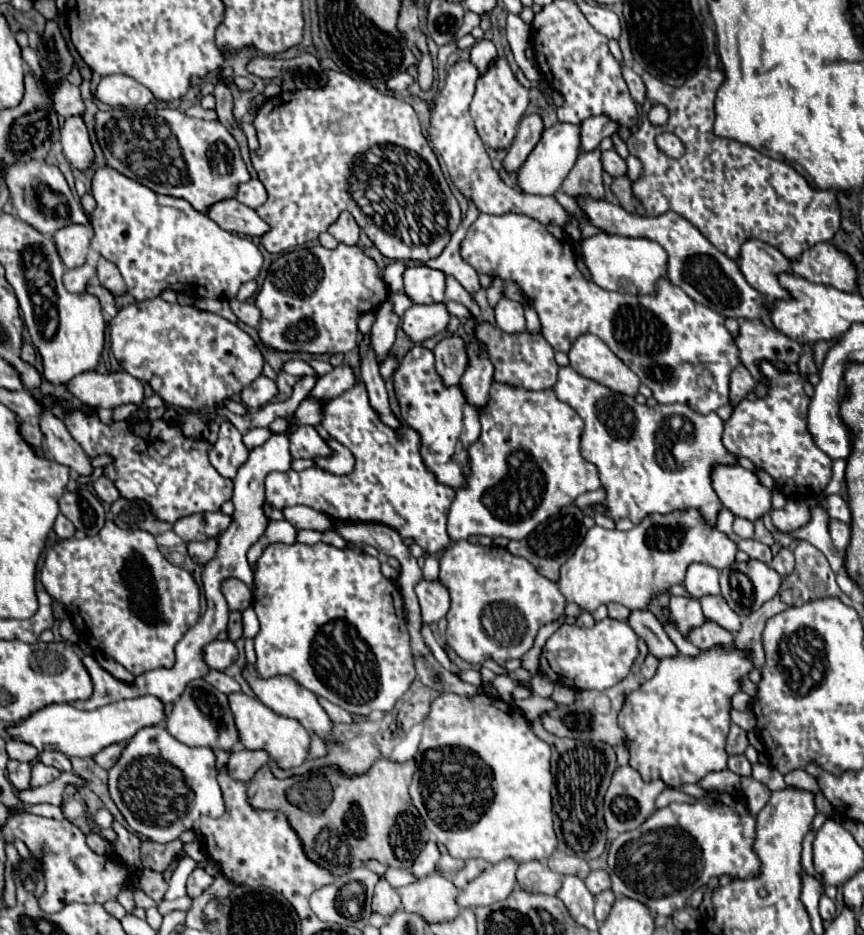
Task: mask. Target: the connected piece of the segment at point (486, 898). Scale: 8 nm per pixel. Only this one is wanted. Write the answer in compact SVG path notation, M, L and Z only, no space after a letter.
M512 859L500 861L486 871L482 871L476 879L472 879L456 897L460 907L486 907L496 901L506 899L516 887L516 867L518 863Z

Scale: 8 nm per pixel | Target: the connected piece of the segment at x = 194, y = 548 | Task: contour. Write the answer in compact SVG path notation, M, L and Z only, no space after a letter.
M212 537L208 541L196 541L196 543L188 543L188 555L192 557L192 561L196 561L198 565L206 565L210 559L216 557L216 549L218 549L218 539Z

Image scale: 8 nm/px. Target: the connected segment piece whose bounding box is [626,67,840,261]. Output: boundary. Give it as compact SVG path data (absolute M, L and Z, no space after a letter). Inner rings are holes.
M702 67L680 87L670 87L648 73L642 73L642 81L646 85L646 101L642 103L642 123L640 123L640 129L632 137L628 137L626 145L630 155L636 155L642 163L642 175L632 183L632 191L634 191L634 197L644 205L648 217L658 217L666 211L674 211L686 217L692 225L696 225L702 231L702 235L716 249L720 249L724 255L728 255L734 261L740 259L740 247L748 239L764 241L776 247L790 261L798 261L808 247L820 241L830 241L834 237L834 233L840 227L840 209L836 203L836 195L834 195L834 209L832 209L832 191L820 191L810 187L806 179L784 161L776 161L748 145L742 145L732 139L722 139L712 133L714 97L718 87L724 81L724 75L720 69ZM658 103L670 111L670 119L664 127L650 125L646 117L648 109ZM664 131L678 135L680 141L684 143L686 153L680 159L668 159L658 151L654 139Z

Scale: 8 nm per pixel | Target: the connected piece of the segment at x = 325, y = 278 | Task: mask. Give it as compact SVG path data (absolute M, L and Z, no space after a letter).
M340 243L334 251L328 251L320 245L308 249L308 247L296 247L282 257L278 257L264 279L264 285L256 297L256 307L262 311L262 319L258 325L260 339L264 345L274 347L278 351L290 351L290 353L314 353L314 355L334 355L334 353L348 353L354 349L360 341L358 333L358 317L362 313L374 311L384 299L388 297L388 289L378 277L376 263L362 253L358 245L348 247Z

